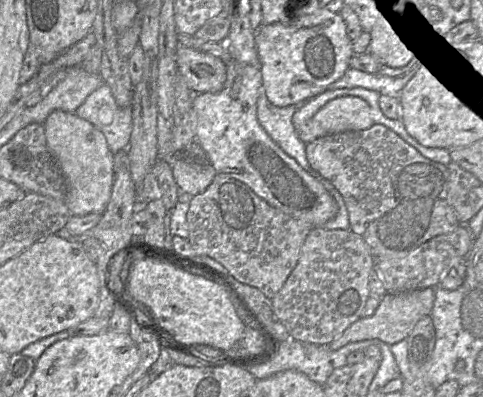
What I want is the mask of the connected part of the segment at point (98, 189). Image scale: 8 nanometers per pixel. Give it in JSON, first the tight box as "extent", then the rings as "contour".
{"extent":[44,111,114,215],"contour":[[[53,111],[44,122],[47,145],[53,153],[66,185],[65,204],[72,215],[103,214],[114,182],[114,154],[104,134],[76,113]]]}

